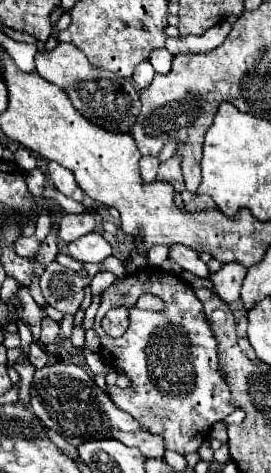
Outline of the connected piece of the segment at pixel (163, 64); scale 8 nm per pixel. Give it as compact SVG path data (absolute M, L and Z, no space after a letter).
M160 47L160 49L154 49L150 53L148 61L152 63L152 67L154 67L156 73L168 73L168 69L172 67L172 53L168 49Z

